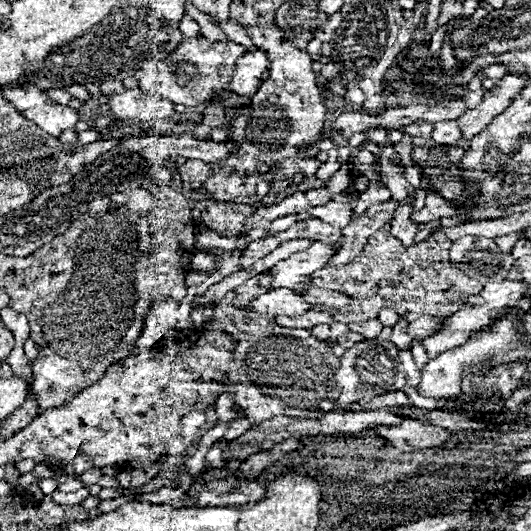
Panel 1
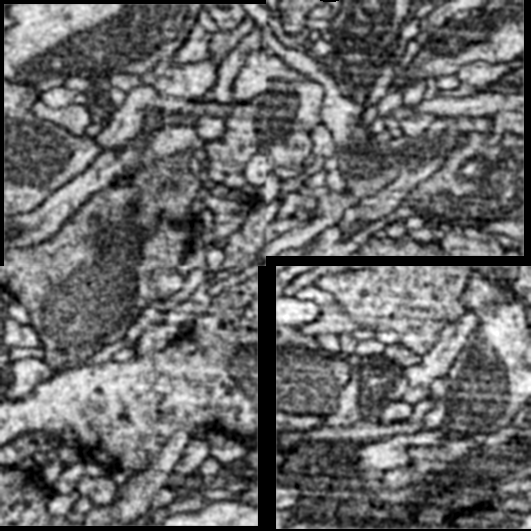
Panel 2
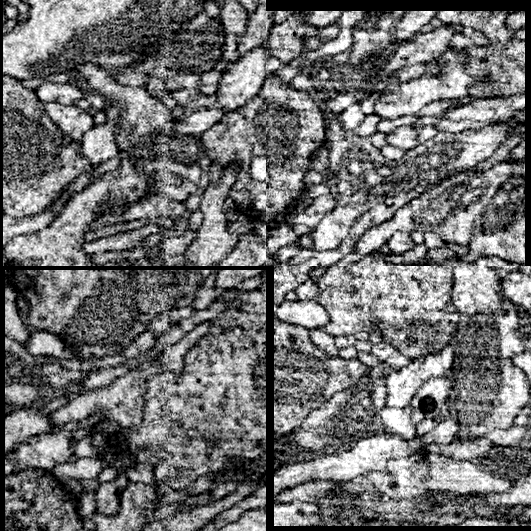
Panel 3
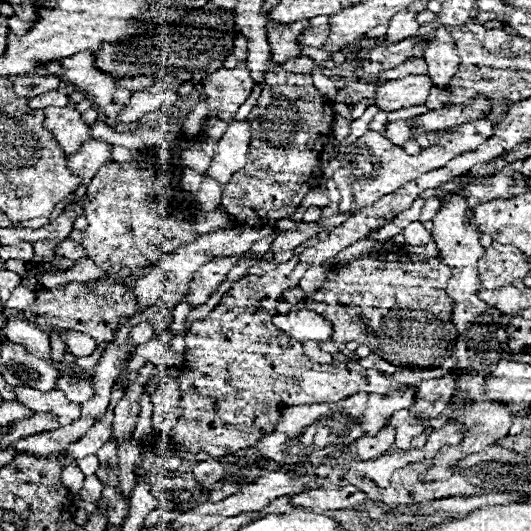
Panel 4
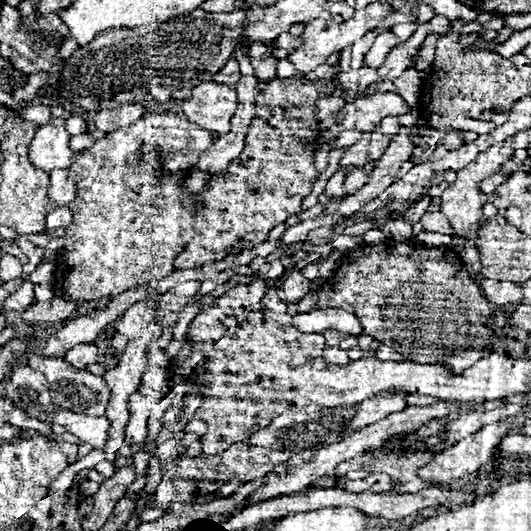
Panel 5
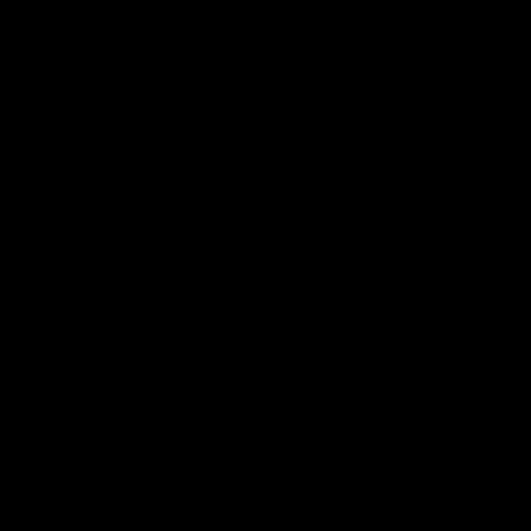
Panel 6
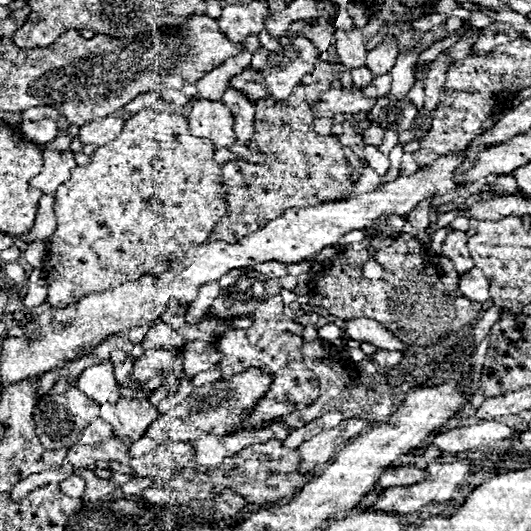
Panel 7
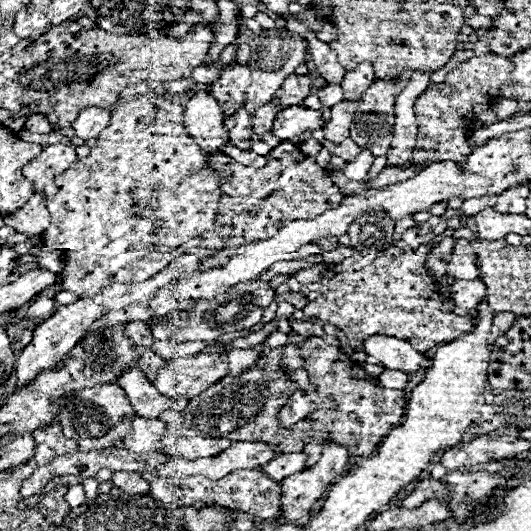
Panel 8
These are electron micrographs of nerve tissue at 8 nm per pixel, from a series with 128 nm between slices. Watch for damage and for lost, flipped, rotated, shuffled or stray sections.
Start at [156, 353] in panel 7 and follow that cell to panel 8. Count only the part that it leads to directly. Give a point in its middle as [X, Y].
[186, 378]

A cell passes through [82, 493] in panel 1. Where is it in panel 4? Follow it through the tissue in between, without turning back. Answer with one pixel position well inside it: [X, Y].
[93, 487]

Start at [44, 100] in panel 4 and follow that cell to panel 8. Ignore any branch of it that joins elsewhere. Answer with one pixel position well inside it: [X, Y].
[37, 123]

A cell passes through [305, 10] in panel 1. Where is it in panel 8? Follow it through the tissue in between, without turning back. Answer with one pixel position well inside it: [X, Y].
[230, 90]

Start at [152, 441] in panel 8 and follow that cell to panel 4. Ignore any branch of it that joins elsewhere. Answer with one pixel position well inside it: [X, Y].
[56, 402]

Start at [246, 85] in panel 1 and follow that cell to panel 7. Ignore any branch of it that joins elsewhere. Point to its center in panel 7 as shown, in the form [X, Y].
[210, 119]

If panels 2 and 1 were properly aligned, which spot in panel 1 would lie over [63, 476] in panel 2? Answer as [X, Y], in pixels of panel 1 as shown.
[78, 471]

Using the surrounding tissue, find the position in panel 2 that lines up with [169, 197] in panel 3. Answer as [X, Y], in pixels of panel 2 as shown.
[170, 201]

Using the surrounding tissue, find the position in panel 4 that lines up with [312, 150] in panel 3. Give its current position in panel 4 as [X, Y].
[318, 139]

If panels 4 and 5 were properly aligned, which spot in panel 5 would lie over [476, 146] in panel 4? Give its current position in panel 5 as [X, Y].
[487, 137]

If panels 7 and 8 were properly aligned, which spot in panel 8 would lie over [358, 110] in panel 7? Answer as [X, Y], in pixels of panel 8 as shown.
[338, 122]

